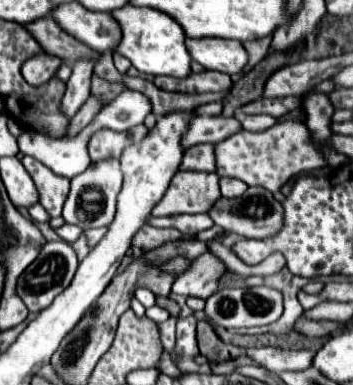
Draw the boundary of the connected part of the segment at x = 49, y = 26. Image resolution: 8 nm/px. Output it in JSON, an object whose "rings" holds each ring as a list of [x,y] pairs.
{"rings":[[[46,16],[42,20],[34,20],[30,24],[24,24],[24,28],[32,34],[34,40],[38,40],[38,44],[42,46],[44,52],[60,56],[66,62],[74,62],[84,56],[98,58],[98,52],[94,52],[86,44],[80,44],[78,40],[74,40],[50,16]]]}

